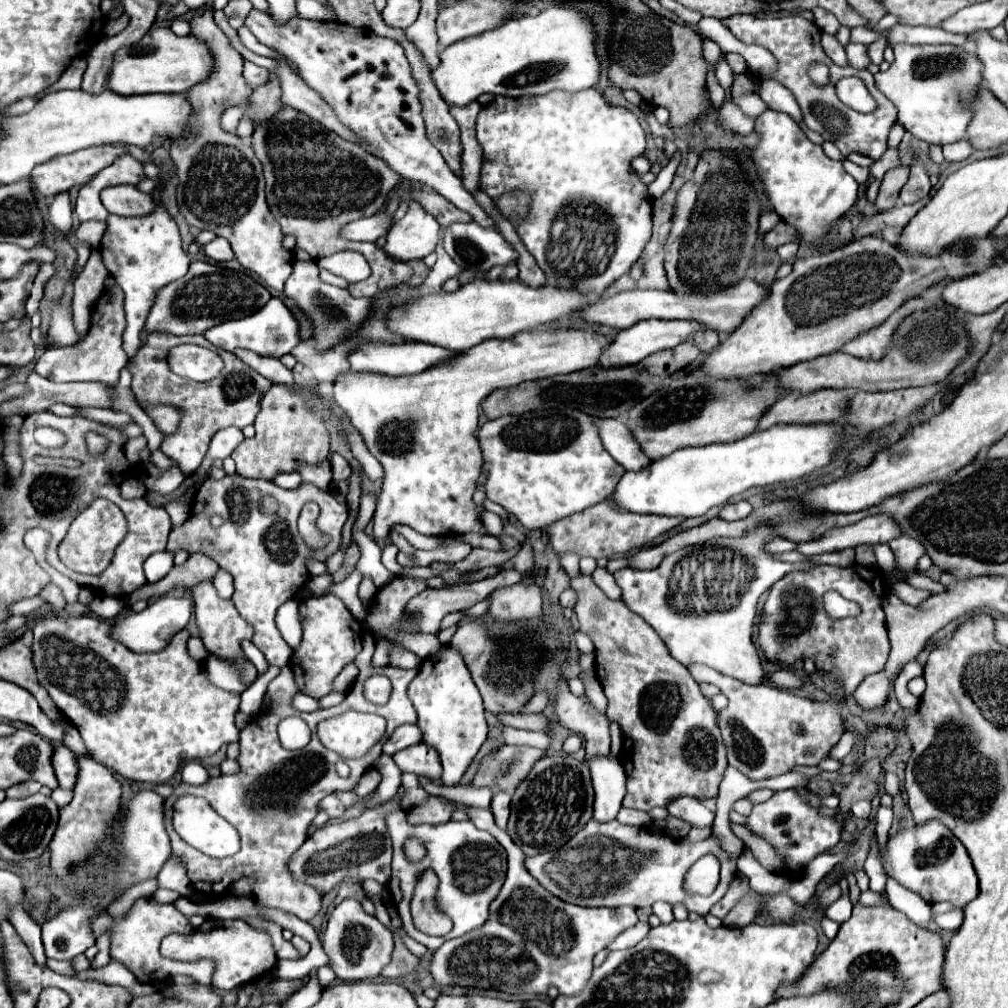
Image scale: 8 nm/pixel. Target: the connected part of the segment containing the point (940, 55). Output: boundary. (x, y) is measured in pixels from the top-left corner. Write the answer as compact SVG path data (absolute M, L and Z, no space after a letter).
M897 43L893 45L895 61L887 71L879 71L875 75L877 89L897 107L899 123L913 133L917 139L923 139L931 145L949 145L961 141L965 137L967 123L973 119L971 101L975 99L977 91L983 85L983 63L977 55L965 51L963 47L955 45L911 45L911 43Z

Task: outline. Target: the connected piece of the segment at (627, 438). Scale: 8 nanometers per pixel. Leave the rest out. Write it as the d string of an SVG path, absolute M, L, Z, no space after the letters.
M595 419L599 437L603 441L603 447L607 453L623 465L627 471L637 471L643 467L643 463L651 463L635 443L635 437L631 431L627 431L625 423L619 419Z

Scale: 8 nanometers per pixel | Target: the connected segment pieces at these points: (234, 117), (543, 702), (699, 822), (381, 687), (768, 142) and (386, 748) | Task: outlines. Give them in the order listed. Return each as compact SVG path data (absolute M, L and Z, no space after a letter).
M229 107L229 109L221 115L221 129L233 133L241 117L243 117L243 107Z
M537 693L537 695L533 695L533 699L521 709L521 713L539 713L539 711L543 711L545 707L547 707L547 703L549 703L549 695L547 693Z
M687 797L675 799L675 803L671 807L667 807L667 811L673 817L689 823L691 827L701 827L701 829L703 827L711 827L713 817L715 817L715 813L711 813L707 807L703 807L701 801L687 799Z
M373 675L365 681L365 697L371 703L383 705L387 703L391 694L391 683L383 675Z
M765 111L755 121L755 131L761 135L759 145L751 151L751 157L761 173L765 193L779 213L779 217L793 225L803 243L819 245L829 237L835 221L839 221L857 201L857 181L843 169L839 161L829 159L821 145L811 143L801 127L785 113Z
M401 725L393 731L393 735L389 737L389 741L385 741L383 745L383 753L385 755L393 755L409 745L415 745L415 743L421 743L423 741L423 733L417 725Z

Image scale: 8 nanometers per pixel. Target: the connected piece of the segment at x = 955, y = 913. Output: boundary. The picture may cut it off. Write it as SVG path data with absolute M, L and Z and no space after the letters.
M953 909L953 911L949 911L949 913L933 915L933 921L935 921L941 929L957 931L957 929L959 929L959 925L963 923L963 911L961 911L961 909Z

